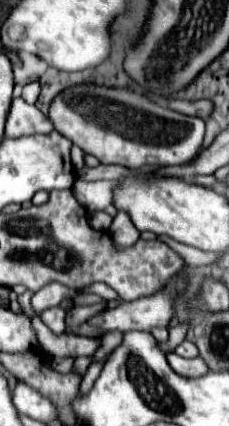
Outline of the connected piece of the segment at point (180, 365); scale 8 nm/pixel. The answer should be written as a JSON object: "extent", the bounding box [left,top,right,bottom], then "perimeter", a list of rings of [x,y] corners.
{"extent":[167,353,209,377],"perimeter":[[[169,353],[167,355],[167,361],[169,361],[169,367],[179,373],[179,375],[185,375],[185,377],[201,377],[205,375],[209,369],[205,365],[205,361],[201,361],[201,357],[195,357],[195,359],[183,359],[179,357],[177,353]]]}

